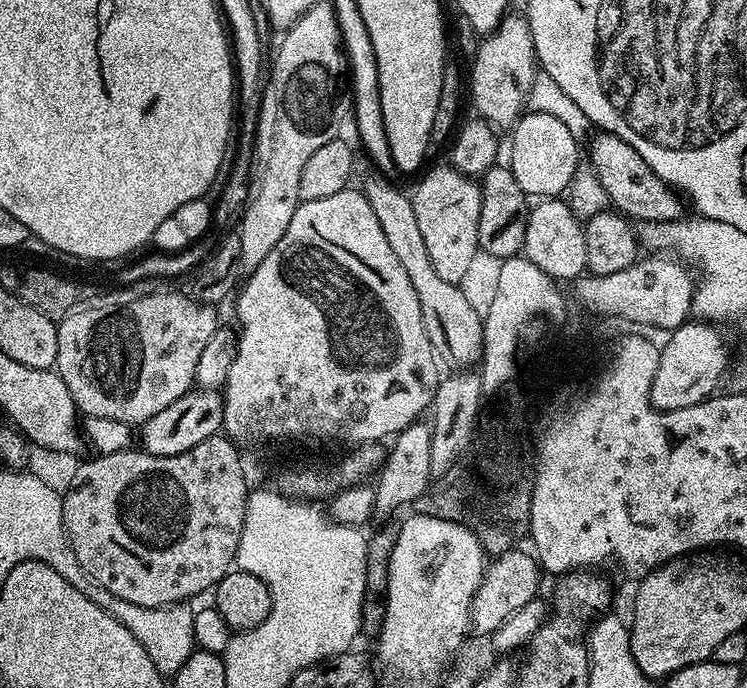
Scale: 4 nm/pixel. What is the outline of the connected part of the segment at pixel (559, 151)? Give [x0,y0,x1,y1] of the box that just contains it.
[508,111,579,198]

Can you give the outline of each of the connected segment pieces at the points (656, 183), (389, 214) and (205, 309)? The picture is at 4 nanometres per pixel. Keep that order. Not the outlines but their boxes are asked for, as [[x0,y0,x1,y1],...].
[[588,132,685,225],[362,174,483,365],[54,280,218,426]]

